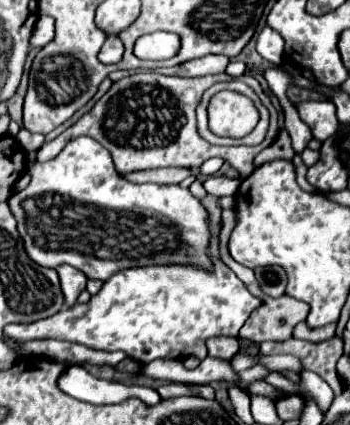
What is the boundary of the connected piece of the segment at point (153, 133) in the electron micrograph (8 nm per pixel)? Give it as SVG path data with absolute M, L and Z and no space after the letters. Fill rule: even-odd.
M147 75L147 77L127 77L109 89L105 97L99 99L93 111L79 119L71 129L63 131L51 143L45 143L35 161L53 159L73 137L89 135L95 137L113 157L115 169L119 175L127 175L143 169L157 167L189 167L197 169L209 157L221 157L233 169L239 171L239 177L247 177L247 147L215 147L203 141L197 133L195 109L201 101L201 95L213 85L225 81L225 75L209 75L197 79L165 77L165 75ZM211 153L211 155L209 155Z

